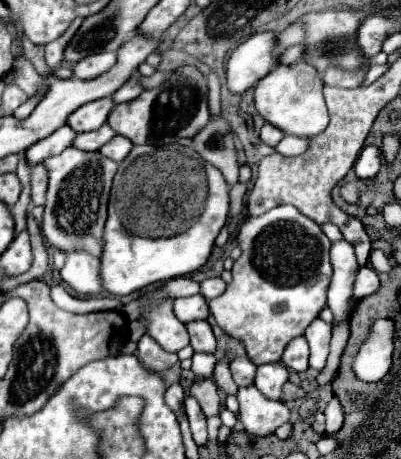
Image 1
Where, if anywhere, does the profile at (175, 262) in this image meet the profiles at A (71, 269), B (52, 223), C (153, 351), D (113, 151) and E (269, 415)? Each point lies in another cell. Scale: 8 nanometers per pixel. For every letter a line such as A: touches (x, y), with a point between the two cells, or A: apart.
A: touches (100, 277)
B: touches (106, 210)
C: apart
D: touches (126, 155)
E: apart

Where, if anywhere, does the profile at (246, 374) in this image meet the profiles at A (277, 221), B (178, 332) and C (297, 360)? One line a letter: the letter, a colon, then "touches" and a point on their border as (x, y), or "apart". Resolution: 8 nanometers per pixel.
A: touches (250, 359)
B: apart
C: apart

